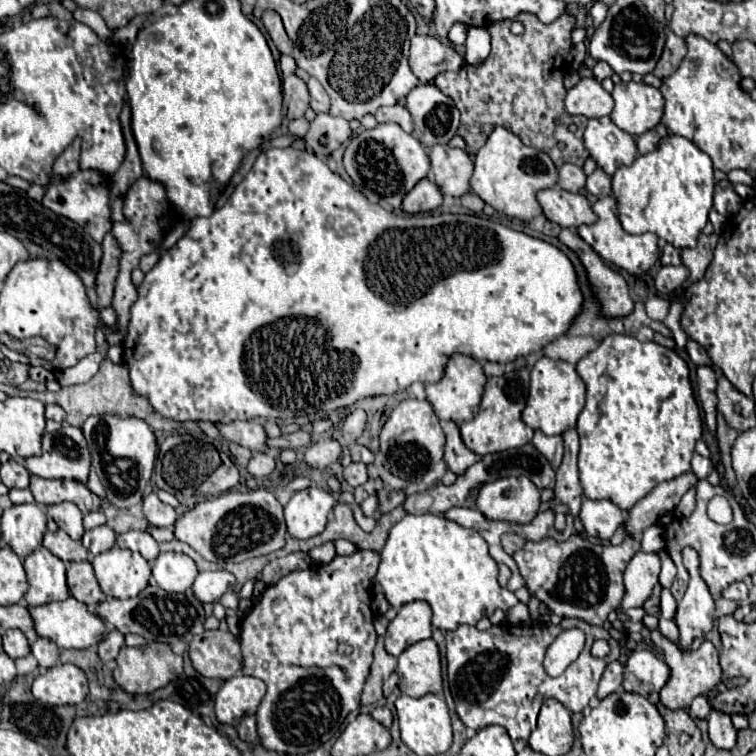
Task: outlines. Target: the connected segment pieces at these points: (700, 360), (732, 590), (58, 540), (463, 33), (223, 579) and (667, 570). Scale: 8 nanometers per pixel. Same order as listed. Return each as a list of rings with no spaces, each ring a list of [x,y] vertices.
[[[689,339],[689,343],[687,343],[687,353],[689,353],[689,357],[691,357],[691,361],[697,365],[697,367],[701,367],[701,365],[707,365],[707,367],[711,367],[711,369],[715,369],[715,365],[711,363],[711,359],[709,359],[709,355],[705,353],[705,349],[701,347],[701,345],[697,345],[695,341],[691,341]]]
[[[735,582],[731,584],[722,593],[724,598],[730,600],[746,599],[748,594],[748,588],[746,584],[741,582]]]
[[[55,531],[55,533],[47,533],[45,537],[45,547],[57,555],[59,559],[63,559],[65,563],[71,563],[71,561],[85,561],[89,557],[87,549],[83,547],[81,541],[73,541],[65,531]]]
[[[455,23],[453,27],[451,27],[451,31],[449,31],[449,41],[453,43],[453,45],[463,45],[465,43],[465,37],[467,37],[467,25],[463,25],[463,23]]]
[[[201,571],[193,583],[195,597],[201,603],[215,603],[223,593],[233,589],[233,575],[229,571]]]
[[[661,557],[661,573],[659,573],[659,583],[663,587],[671,587],[673,579],[677,575],[677,569],[669,557]]]

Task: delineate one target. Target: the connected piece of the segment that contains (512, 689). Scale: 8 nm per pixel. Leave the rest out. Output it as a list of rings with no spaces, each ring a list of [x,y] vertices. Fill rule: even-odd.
[[[567,619],[569,627],[581,627],[587,635],[585,649],[579,659],[571,663],[559,677],[549,677],[543,669],[545,647],[563,631],[563,625],[493,625],[487,631],[479,631],[471,625],[461,625],[455,631],[447,631],[447,673],[449,687],[455,699],[457,713],[465,727],[483,729],[487,725],[503,725],[513,741],[529,739],[537,723],[541,703],[549,697],[561,701],[569,711],[583,711],[591,697],[597,693],[597,683],[603,669],[619,657],[619,643],[603,627],[589,625],[581,619]],[[595,639],[605,639],[611,647],[609,655],[599,659],[591,655]]]

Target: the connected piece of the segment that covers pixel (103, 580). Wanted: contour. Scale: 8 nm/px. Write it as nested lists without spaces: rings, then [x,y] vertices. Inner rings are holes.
[[[117,545],[105,553],[95,555],[91,565],[101,591],[107,597],[137,597],[139,591],[147,587],[151,577],[151,565],[141,555]]]

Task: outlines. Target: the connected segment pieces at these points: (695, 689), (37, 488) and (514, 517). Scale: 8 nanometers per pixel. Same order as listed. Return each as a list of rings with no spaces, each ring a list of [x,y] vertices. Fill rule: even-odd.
[[[657,629],[651,631],[651,639],[657,647],[663,649],[665,663],[671,667],[669,683],[661,689],[661,703],[667,709],[683,709],[691,705],[697,695],[705,695],[721,683],[721,667],[719,667],[719,653],[711,641],[703,641],[697,651],[681,651],[673,641],[665,639]]]
[[[31,475],[29,491],[33,493],[35,501],[41,505],[57,505],[63,501],[75,503],[83,515],[89,511],[99,509],[99,497],[91,493],[83,483],[69,481],[69,479],[43,479],[37,475]]]
[[[525,475],[495,479],[481,487],[477,509],[487,519],[529,523],[539,511],[539,495],[535,483]]]

